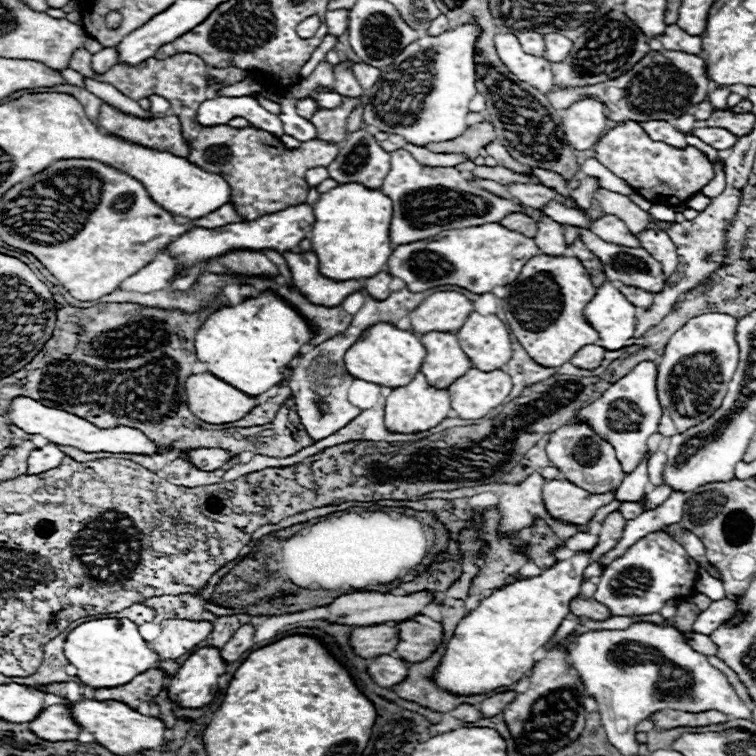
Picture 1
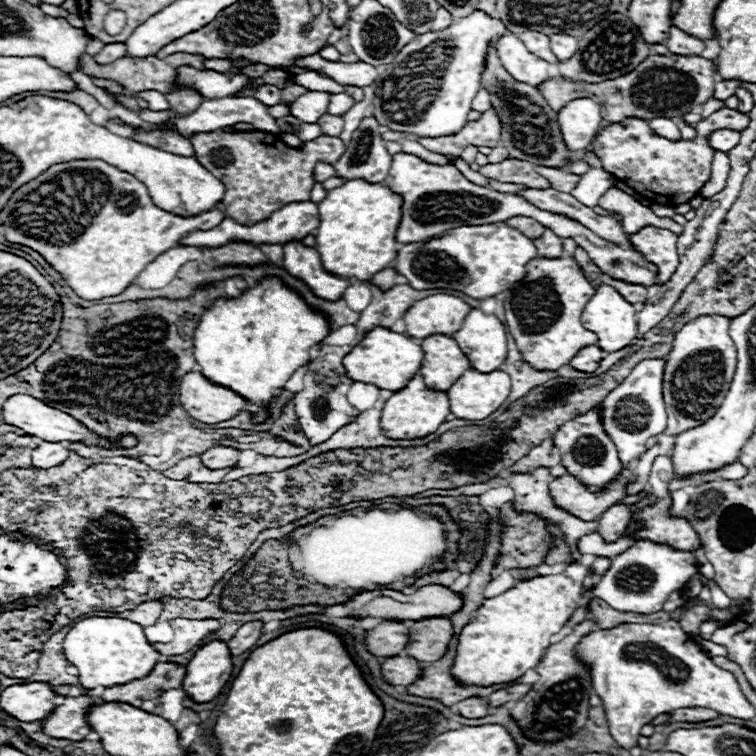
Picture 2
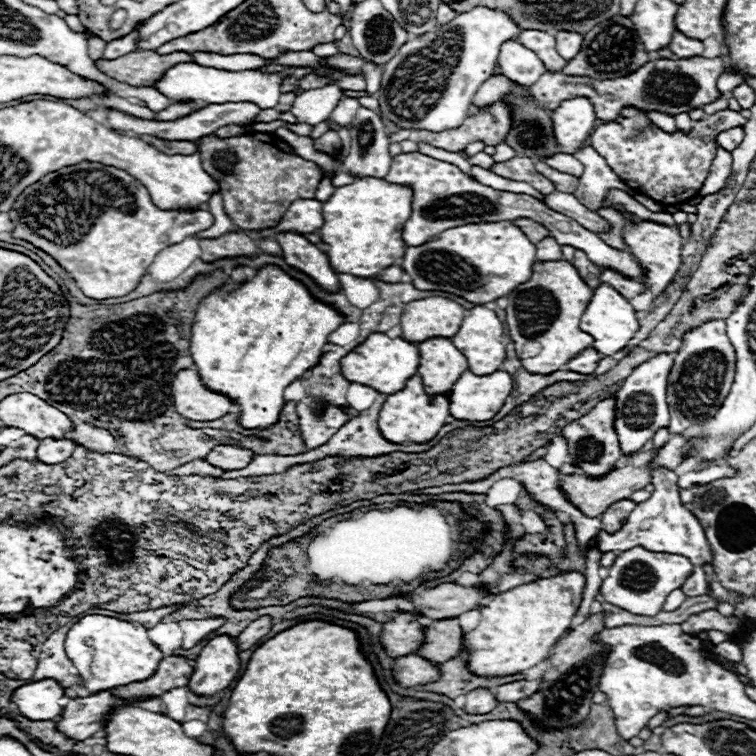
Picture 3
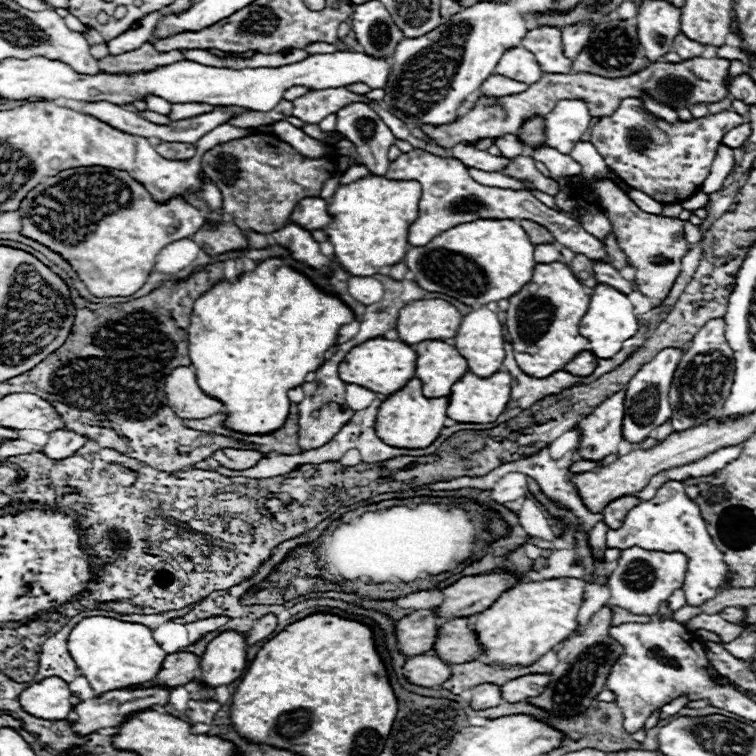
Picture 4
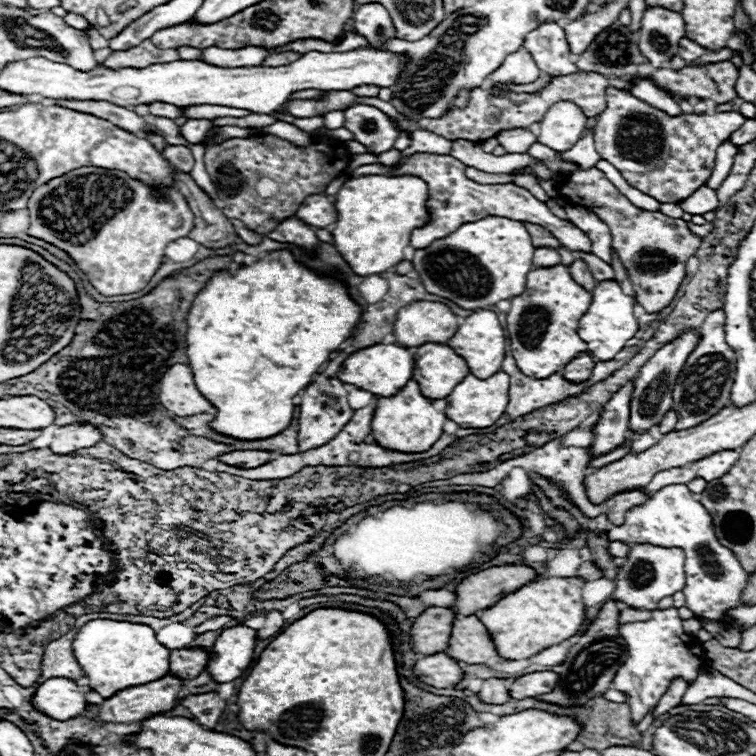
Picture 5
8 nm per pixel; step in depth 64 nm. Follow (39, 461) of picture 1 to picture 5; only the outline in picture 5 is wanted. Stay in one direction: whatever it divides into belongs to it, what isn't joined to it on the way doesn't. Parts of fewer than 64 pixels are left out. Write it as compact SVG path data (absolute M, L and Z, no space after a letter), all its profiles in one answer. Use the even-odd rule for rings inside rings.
M86 422L86 424L70 424L70 426L56 428L50 448L56 454L68 454L80 448L96 446L98 442L102 442L100 428Z

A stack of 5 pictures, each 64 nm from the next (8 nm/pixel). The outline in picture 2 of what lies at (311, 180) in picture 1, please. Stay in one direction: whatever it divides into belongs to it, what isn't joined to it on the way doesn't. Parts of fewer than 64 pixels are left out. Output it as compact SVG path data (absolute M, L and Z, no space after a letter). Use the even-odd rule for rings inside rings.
M318 162L318 164L316 164L316 168L314 168L314 178L316 178L316 182L324 182L324 180L328 180L328 178L332 178L332 176L336 176L336 170L334 170L332 164L326 164L326 162Z

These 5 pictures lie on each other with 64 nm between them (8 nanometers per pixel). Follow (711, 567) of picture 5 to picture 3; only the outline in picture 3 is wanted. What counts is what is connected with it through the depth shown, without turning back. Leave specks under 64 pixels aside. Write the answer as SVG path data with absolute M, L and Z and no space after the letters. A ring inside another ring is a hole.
M666 468L654 470L652 484L654 484L652 498L646 500L646 502L642 502L642 504L636 504L636 508L628 514L628 520L624 522L624 526L618 532L614 532L614 534L608 534L604 530L598 532L600 550L602 552L608 552L608 550L624 552L624 550L630 550L634 546L642 546L646 550L684 554L692 562L694 570L688 576L688 580L684 582L682 592L688 598L704 596L704 594L708 594L708 588L710 588L708 580L706 580L704 566L706 564L712 566L712 548L710 548L710 544L706 540L704 528L698 522L698 518L694 516L694 512L688 506L682 504L682 500L680 500L680 488L678 488L678 476L672 470L666 470Z

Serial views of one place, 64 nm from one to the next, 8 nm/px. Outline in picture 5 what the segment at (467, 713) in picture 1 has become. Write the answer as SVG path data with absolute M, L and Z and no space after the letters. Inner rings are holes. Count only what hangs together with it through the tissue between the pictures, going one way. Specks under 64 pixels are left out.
M488 678L488 680L484 680L478 694L488 704L506 704L512 698L510 692L508 692L508 678Z

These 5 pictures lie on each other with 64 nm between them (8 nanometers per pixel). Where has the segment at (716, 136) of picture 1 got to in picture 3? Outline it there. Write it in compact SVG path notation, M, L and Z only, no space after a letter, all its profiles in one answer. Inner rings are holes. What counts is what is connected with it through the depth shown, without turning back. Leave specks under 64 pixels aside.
M738 126L738 128L730 128L726 132L720 132L720 136L716 138L716 144L722 146L724 150L732 152L732 148L738 148L742 140L744 140L744 126Z

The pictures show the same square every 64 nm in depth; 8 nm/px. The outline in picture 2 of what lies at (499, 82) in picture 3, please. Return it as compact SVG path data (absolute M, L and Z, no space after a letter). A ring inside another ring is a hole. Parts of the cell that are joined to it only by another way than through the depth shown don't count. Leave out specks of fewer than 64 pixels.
M482 88L482 90L476 94L474 102L472 102L472 110L486 112L490 106L492 106L492 102L490 102L490 92L486 92L486 88Z

